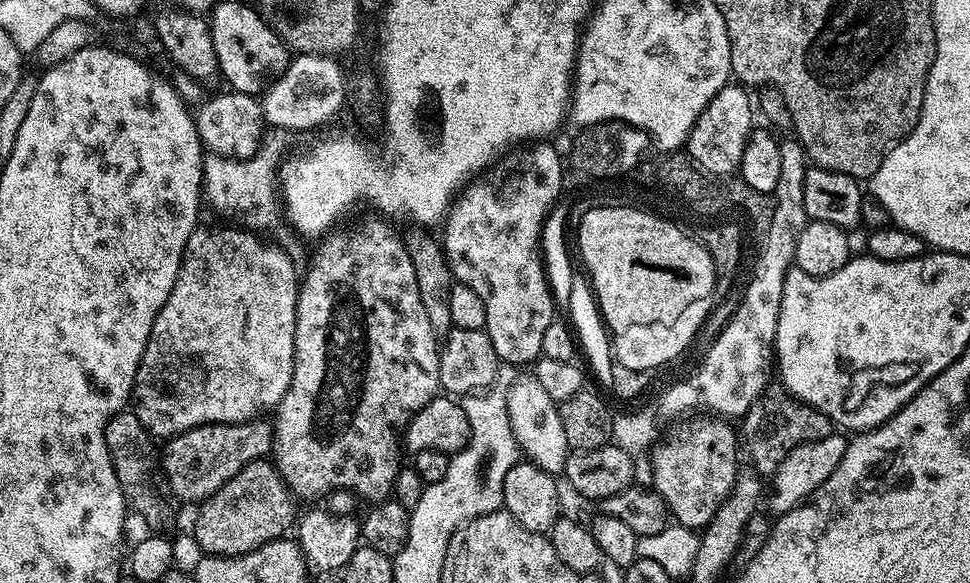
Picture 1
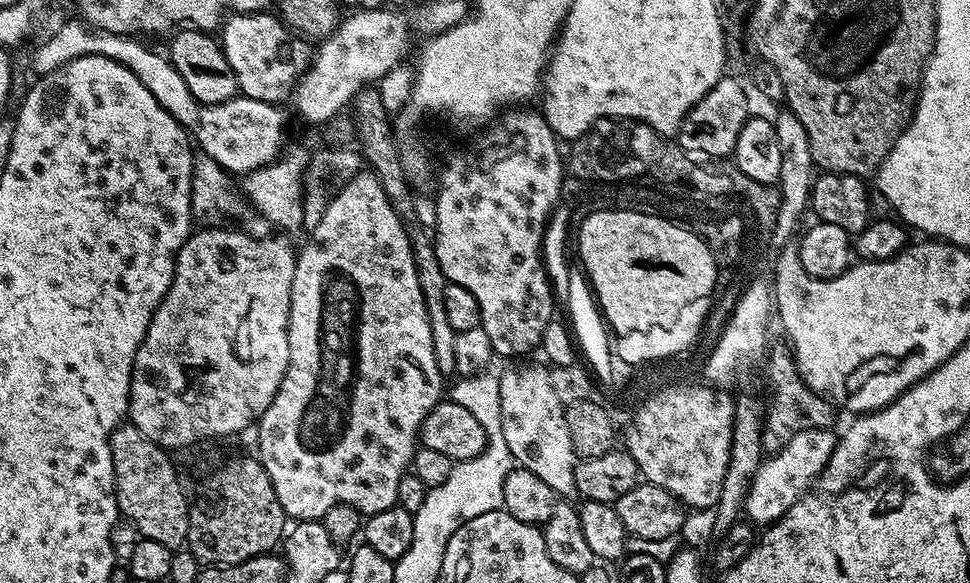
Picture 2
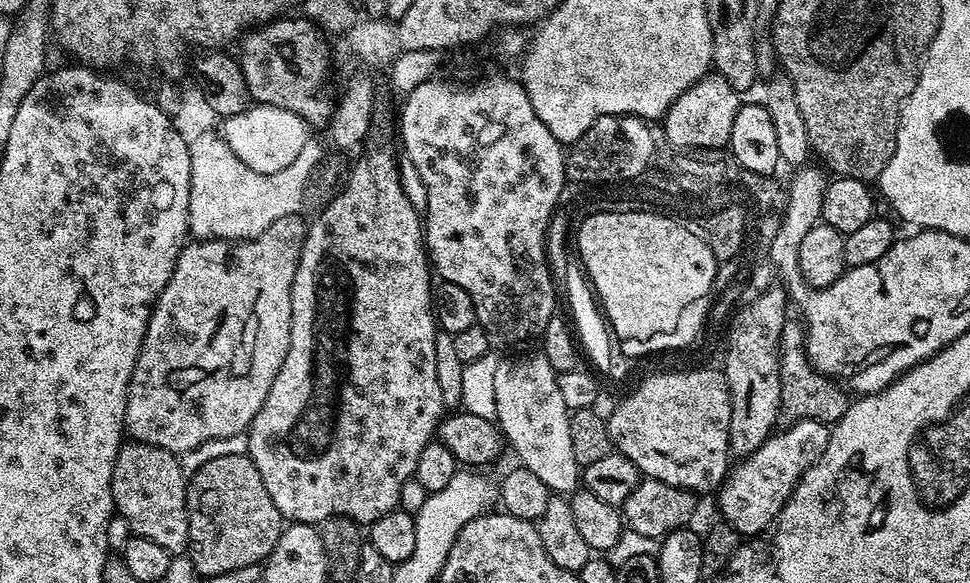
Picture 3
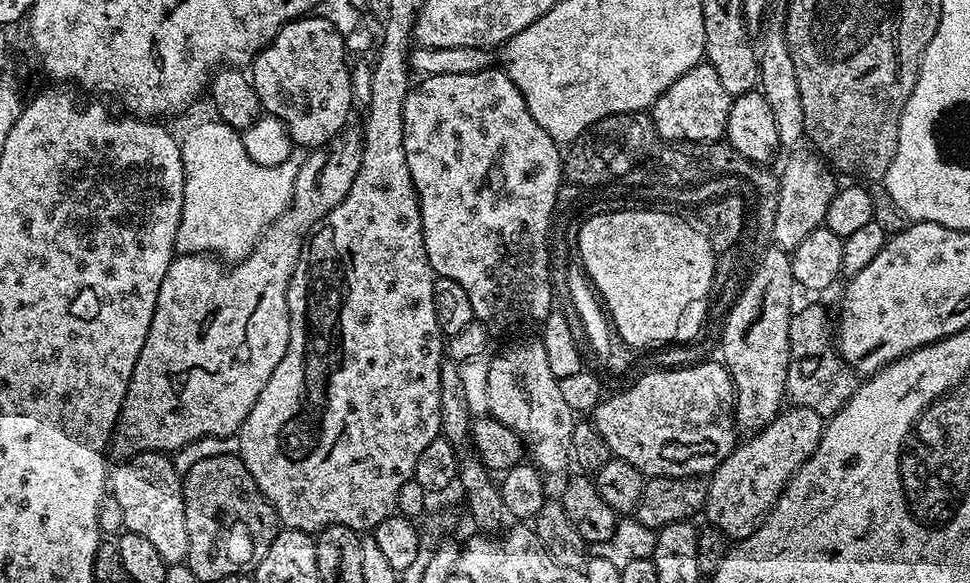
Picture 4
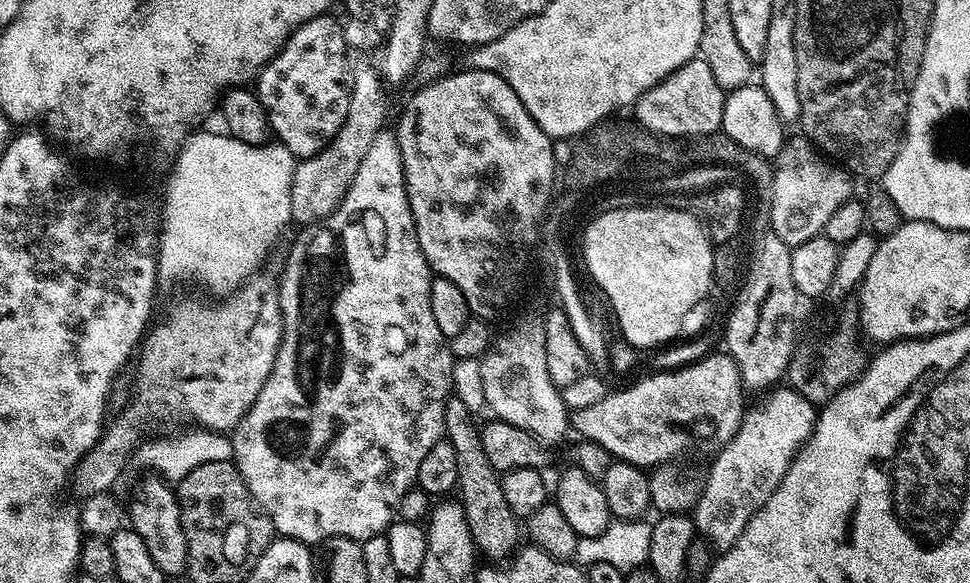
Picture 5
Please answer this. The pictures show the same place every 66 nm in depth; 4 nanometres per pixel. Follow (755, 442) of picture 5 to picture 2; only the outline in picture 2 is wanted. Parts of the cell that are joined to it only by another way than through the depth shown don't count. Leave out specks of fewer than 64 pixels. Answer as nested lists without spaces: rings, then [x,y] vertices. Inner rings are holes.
[[[832,428],[802,430],[802,434],[794,434],[794,438],[790,438],[782,449],[760,461],[748,487],[748,497],[744,499],[743,515],[753,525],[775,524],[784,517],[786,510],[790,510],[790,506],[794,506],[794,502],[798,502],[812,487],[826,462],[830,462],[830,454],[834,454],[838,439],[837,433],[834,433]]]

